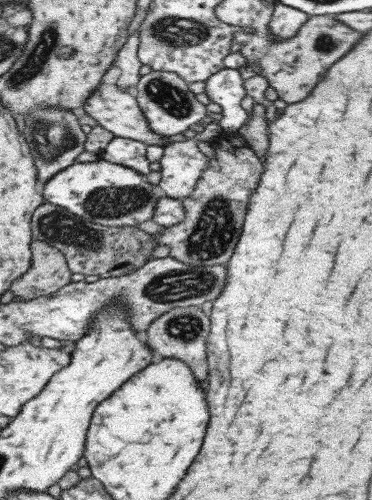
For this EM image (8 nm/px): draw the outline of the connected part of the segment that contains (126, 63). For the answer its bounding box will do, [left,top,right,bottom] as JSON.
[112,28,141,88]

